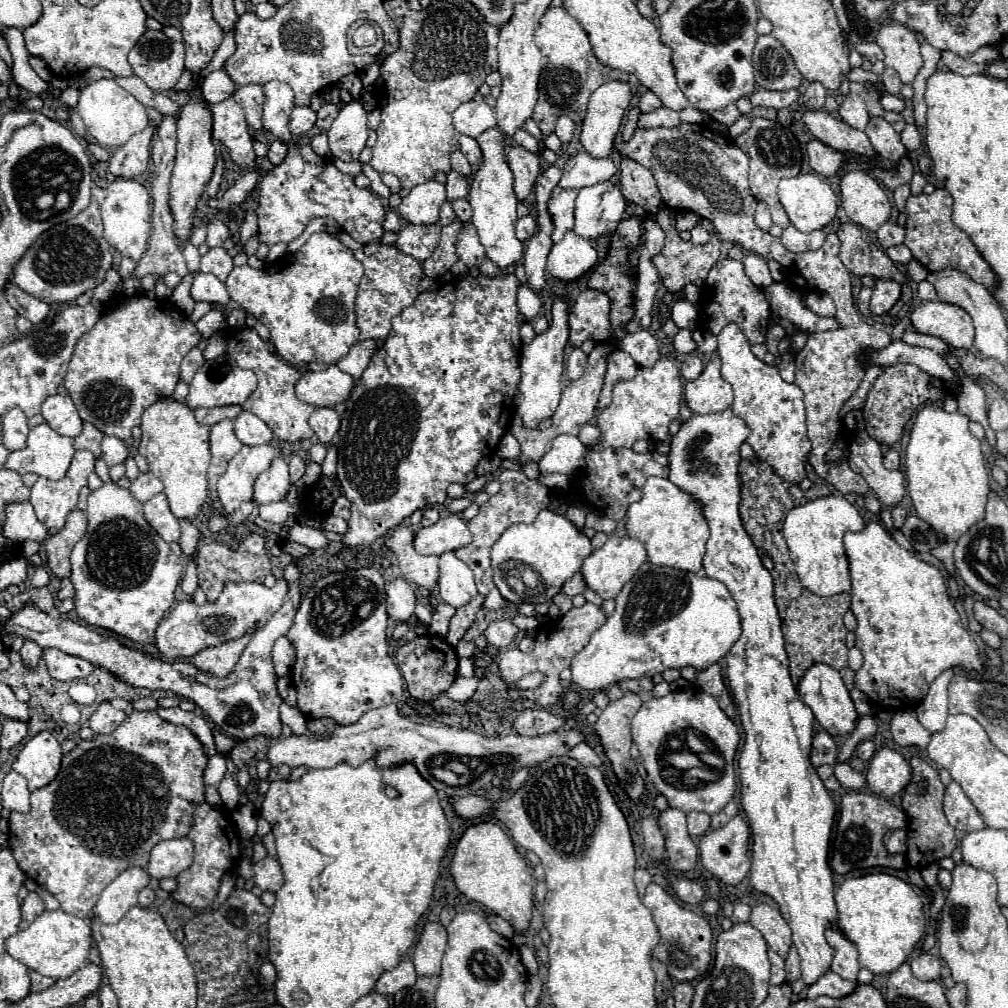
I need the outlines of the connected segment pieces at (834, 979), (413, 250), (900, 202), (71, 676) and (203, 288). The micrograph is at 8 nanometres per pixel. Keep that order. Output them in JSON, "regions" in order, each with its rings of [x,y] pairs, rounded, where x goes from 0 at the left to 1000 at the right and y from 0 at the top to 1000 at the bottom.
{"regions":[[[[818,964],[809,976],[805,976],[801,980],[801,990],[803,992],[809,992],[813,988],[824,988],[824,990],[838,990],[842,986],[848,984],[852,974],[842,974],[834,968],[830,968],[828,964]]],[[[402,222],[392,244],[404,254],[410,254],[414,260],[420,260],[432,250],[436,242],[436,228],[436,222]]],[[[902,183],[895,184],[886,190],[888,205],[892,208],[892,210],[896,210],[898,208],[900,196],[903,193],[904,189]]],[[[49,643],[43,647],[43,655],[49,663],[49,669],[55,673],[55,675],[76,675],[76,673],[86,673],[94,661],[82,653],[76,653],[76,651],[70,651],[70,649],[64,649],[61,645],[55,645],[55,643]]],[[[197,270],[191,276],[189,294],[193,300],[209,300],[209,302],[219,302],[219,304],[227,300],[223,282],[215,278],[211,272],[201,272],[201,270]]]]}

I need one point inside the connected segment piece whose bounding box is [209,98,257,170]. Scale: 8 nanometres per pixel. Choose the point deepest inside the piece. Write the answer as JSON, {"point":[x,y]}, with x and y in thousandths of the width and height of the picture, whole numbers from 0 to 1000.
{"point":[227,126]}

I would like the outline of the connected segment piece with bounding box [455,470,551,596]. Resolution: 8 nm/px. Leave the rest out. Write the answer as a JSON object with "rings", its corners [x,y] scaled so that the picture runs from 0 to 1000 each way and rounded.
{"rings":[[[499,466],[493,476],[497,478],[497,486],[495,490],[487,492],[483,500],[479,500],[475,504],[475,510],[463,518],[467,530],[469,530],[469,538],[451,546],[451,552],[455,556],[459,556],[471,569],[471,577],[475,581],[475,589],[483,591],[487,583],[491,583],[489,579],[489,565],[487,565],[487,558],[485,558],[485,546],[487,542],[495,536],[495,532],[507,522],[507,520],[513,520],[513,518],[519,518],[519,520],[527,520],[533,510],[543,504],[543,500],[547,498],[547,488],[543,482],[531,478],[531,476],[525,476],[517,466]]]}

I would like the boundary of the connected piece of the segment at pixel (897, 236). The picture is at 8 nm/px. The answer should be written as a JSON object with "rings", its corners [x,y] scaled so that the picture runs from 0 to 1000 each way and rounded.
{"rings":[[[878,220],[868,232],[870,232],[872,242],[874,242],[878,248],[884,246],[884,244],[896,242],[896,238],[898,238],[898,228],[896,228],[894,224],[886,222],[886,220]]]}

